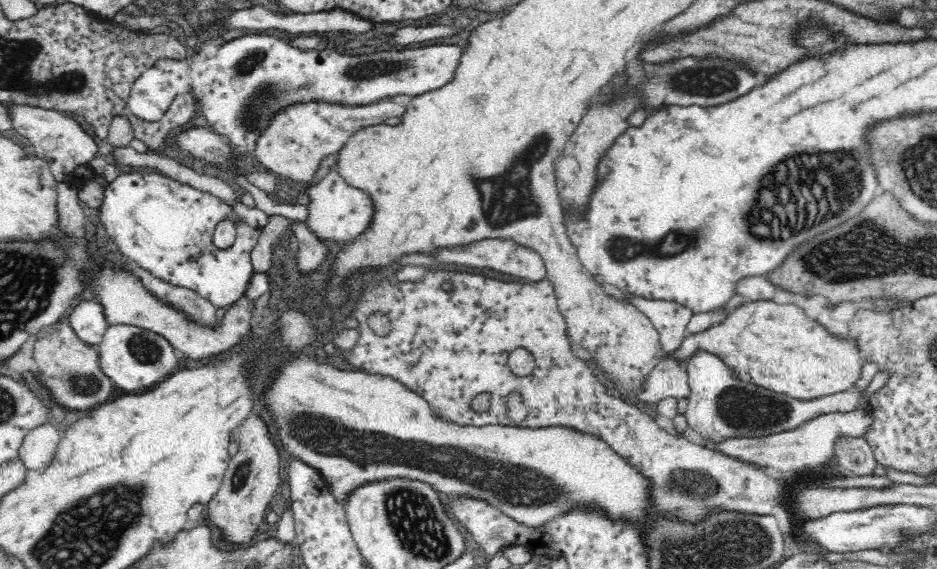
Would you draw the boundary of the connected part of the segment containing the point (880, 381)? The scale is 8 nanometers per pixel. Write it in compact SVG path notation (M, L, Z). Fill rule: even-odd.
M696 349L681 363L686 369L687 381L691 388L688 408L685 411L689 429L704 440L714 441L728 437L759 437L778 434L792 430L804 421L822 413L868 409L872 396L878 394L888 384L888 378L890 378L888 369L880 369L864 390L852 388L846 390L845 393L818 398L817 401L802 401L782 393L775 393L751 382L744 382L737 377L732 367L710 351Z

